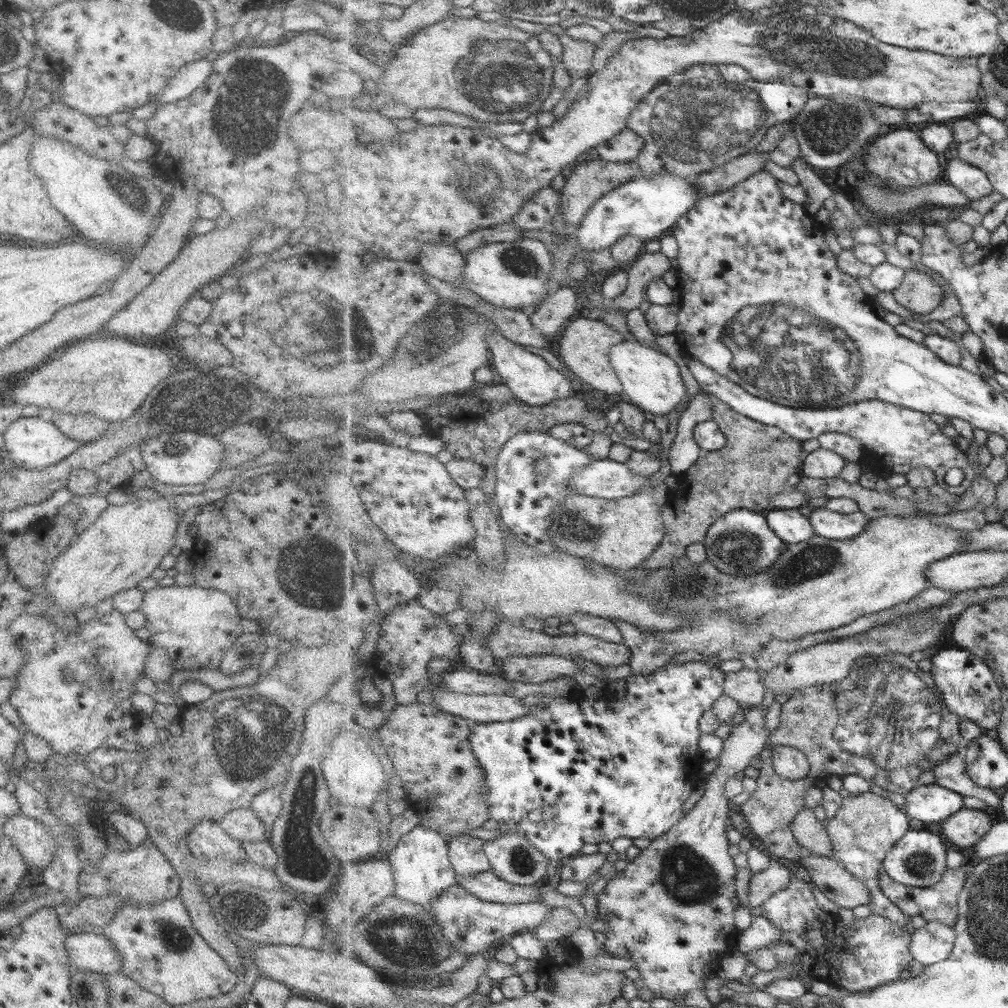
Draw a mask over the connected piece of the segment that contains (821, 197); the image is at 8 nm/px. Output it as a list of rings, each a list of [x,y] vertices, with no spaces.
[[[804,156],[798,158],[793,170],[799,176],[801,184],[810,198],[811,203],[806,208],[813,217],[816,217],[816,214],[825,208],[824,202],[834,199],[837,193],[822,180],[823,176],[819,170],[806,165]]]

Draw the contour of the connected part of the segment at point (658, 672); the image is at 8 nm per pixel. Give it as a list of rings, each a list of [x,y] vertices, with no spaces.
[[[686,662],[684,664],[669,664],[656,669],[648,676],[628,678],[628,694],[622,699],[607,692],[603,700],[585,699],[578,691],[569,702],[551,702],[532,706],[531,714],[516,721],[501,721],[500,723],[472,724],[472,747],[475,748],[478,760],[486,769],[486,781],[489,788],[490,818],[500,824],[502,834],[519,832],[547,854],[552,860],[565,862],[572,857],[582,854],[586,844],[602,844],[614,842],[618,838],[649,838],[654,840],[670,832],[683,821],[684,804],[692,796],[692,792],[702,783],[701,768],[704,758],[700,755],[700,740],[702,740],[701,721],[706,712],[713,710],[716,702],[727,692],[727,674],[713,666],[711,662]]]

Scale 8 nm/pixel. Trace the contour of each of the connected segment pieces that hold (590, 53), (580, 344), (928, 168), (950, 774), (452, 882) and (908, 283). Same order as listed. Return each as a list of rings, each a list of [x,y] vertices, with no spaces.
[[[565,32],[558,34],[563,47],[563,62],[566,64],[573,80],[590,76],[596,58],[596,44],[572,38]]]
[[[588,318],[576,319],[564,329],[561,340],[560,354],[563,360],[582,378],[591,390],[596,390],[604,395],[622,394],[625,392],[623,380],[616,372],[615,365],[612,364],[612,350],[627,342],[626,335],[614,325]]]
[[[914,130],[892,131],[883,137],[876,138],[861,157],[867,168],[867,172],[863,174],[893,182],[901,188],[919,188],[926,184],[934,184],[938,182],[942,173],[945,173],[942,158],[928,147],[922,134]]]
[[[966,744],[960,753],[952,756],[952,758],[946,760],[946,762],[940,762],[940,764],[934,768],[933,771],[937,777],[936,784],[950,788],[962,794],[965,798],[984,800],[984,802],[987,802],[990,806],[998,808],[998,810],[1003,812],[1004,800],[998,796],[998,792],[979,786],[971,778],[966,752],[967,748],[968,746]]]
[[[419,824],[401,837],[396,848],[387,856],[395,868],[396,895],[412,904],[420,904],[434,914],[432,902],[458,885],[459,873],[451,859],[451,843],[443,833]]]
[[[910,268],[904,284],[894,294],[902,306],[918,315],[925,315],[935,312],[947,300],[948,288],[928,272]]]

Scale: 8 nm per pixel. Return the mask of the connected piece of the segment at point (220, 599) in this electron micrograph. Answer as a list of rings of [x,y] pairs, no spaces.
[[[196,585],[181,586],[160,586],[145,591],[142,612],[148,618],[146,628],[151,633],[150,646],[164,647],[168,654],[171,668],[175,675],[185,676],[198,669],[219,670],[226,652],[244,634],[242,630],[242,616],[238,604],[225,592],[218,589],[204,588]]]

